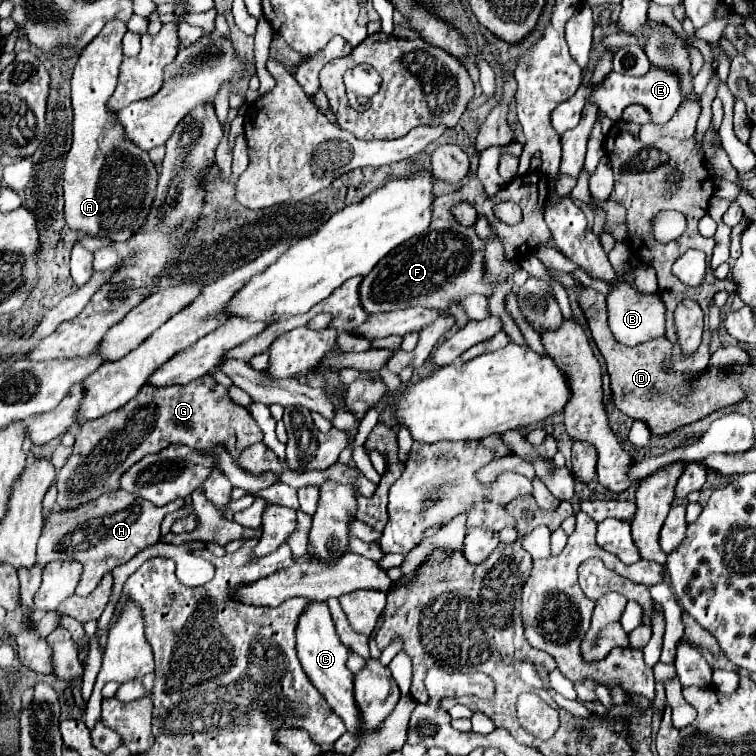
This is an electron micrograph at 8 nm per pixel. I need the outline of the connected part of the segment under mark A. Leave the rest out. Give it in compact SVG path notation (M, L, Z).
M122 20L108 22L78 58L72 74L74 140L64 164L64 216L68 226L114 242L126 242L144 224L158 180L148 152L124 138L124 128L116 120L116 114L108 110L108 100L118 80L124 32L126 24Z

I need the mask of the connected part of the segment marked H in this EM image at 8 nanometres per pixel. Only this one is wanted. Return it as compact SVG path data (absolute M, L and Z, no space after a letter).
M112 490L88 504L82 504L78 508L68 510L54 510L46 520L42 528L42 536L38 540L38 552L36 552L36 564L32 568L20 568L20 598L22 602L34 610L32 596L40 586L40 574L46 562L54 560L76 560L82 564L82 576L75 593L79 596L88 596L100 578L106 572L112 572L112 568L126 564L134 554L144 550L146 546L152 546L160 538L160 522L166 514L178 510L184 504L184 500L174 500L172 504L166 504L162 508L154 506L148 500L140 500L140 496L132 496L124 490Z

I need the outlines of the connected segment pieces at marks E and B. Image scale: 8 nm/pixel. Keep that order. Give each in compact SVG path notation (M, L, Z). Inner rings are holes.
M650 66L650 70L644 76L622 76L622 74L610 72L600 84L590 84L590 82L582 84L570 100L560 104L552 112L550 120L552 120L554 130L558 134L564 134L566 130L570 130L572 126L576 126L580 122L580 112L586 106L586 102L590 102L590 104L596 104L598 110L604 112L610 120L620 120L622 118L622 110L626 106L642 104L642 106L646 106L650 110L652 122L666 124L676 114L676 110L678 110L678 106L682 102L682 96L684 96L682 78L674 70L664 70L664 68L658 68L658 66Z
M624 280L624 282L612 282L612 292L606 296L606 302L608 302L610 330L618 342L626 346L636 346L666 334L666 304L660 298L660 294L636 292L634 286L630 286Z

